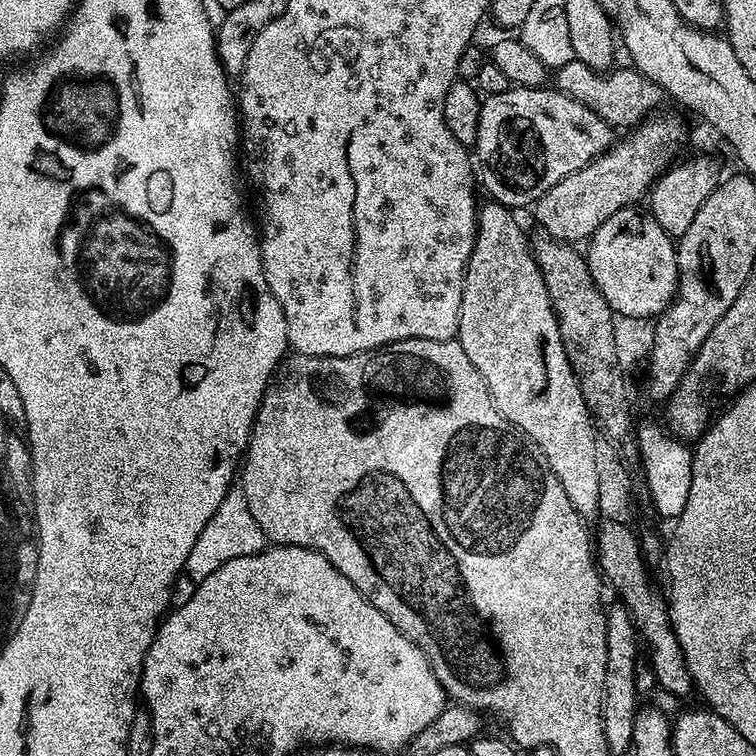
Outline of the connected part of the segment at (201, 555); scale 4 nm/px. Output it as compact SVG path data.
M236 486L226 494L226 498L222 498L222 506L214 510L210 522L202 526L202 534L198 534L198 542L190 546L190 554L184 563L184 572L189 581L199 582L210 578L210 574L214 574L218 566L226 566L226 562L231 562L234 558L263 552L265 547L264 531L260 529L258 522L254 522L246 506L243 488Z

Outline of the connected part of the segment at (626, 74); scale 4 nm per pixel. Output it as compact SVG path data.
M575 59L559 65L555 72L554 84L559 91L574 98L574 102L582 102L582 106L586 106L586 110L594 110L594 114L598 114L598 118L602 118L616 130L634 128L640 121L648 119L661 107L661 105L659 106L660 100L662 101L660 87L631 66L597 70L588 68L586 62Z

